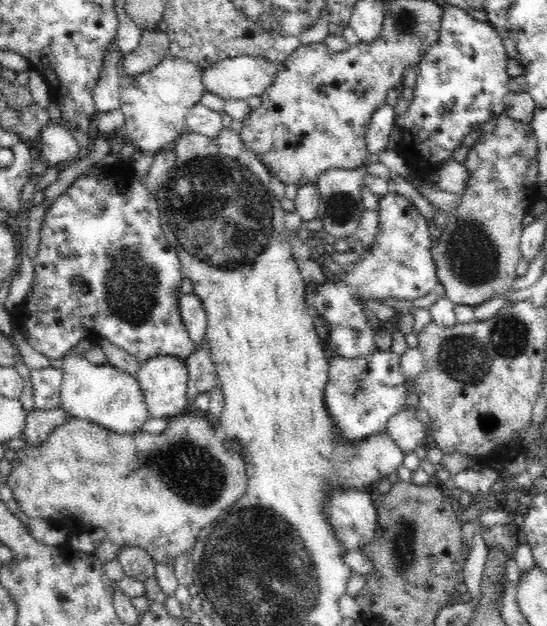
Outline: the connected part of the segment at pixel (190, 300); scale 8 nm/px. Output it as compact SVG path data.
M193 292L181 294L179 309L191 341L194 345L203 343L203 337L206 337L208 321L200 297L197 297Z

